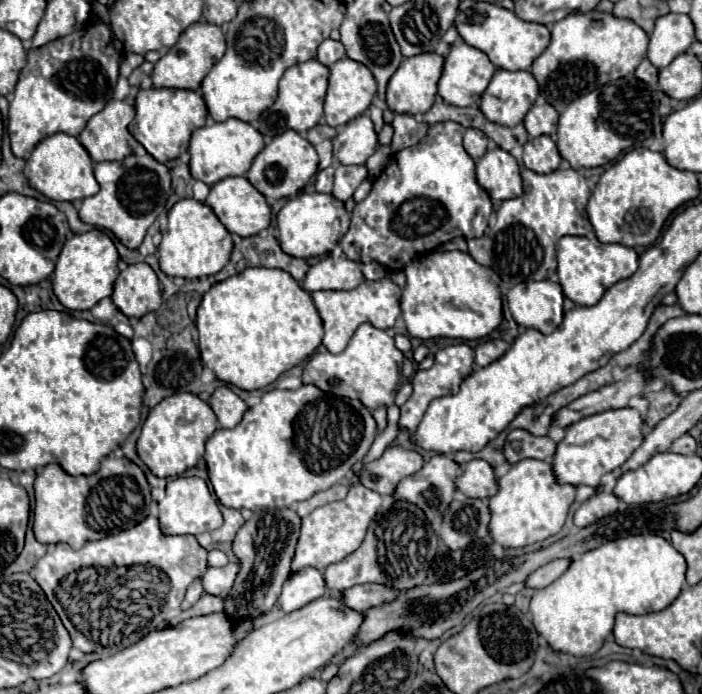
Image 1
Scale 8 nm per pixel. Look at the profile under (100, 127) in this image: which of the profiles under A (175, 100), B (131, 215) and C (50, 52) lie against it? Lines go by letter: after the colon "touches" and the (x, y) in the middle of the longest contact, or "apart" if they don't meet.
A: touches (131, 122)
B: touches (113, 160)
C: touches (91, 117)

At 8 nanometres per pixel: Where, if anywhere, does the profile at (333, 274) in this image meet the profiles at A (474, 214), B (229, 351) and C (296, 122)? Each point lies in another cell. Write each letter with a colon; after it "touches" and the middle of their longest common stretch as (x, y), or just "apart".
A: touches (352, 259)
B: touches (304, 289)
C: apart

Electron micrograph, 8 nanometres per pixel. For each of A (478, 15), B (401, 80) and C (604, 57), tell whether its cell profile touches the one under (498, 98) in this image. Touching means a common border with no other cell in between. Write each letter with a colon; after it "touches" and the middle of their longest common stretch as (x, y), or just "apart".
A: touches (511, 70)
B: apart
C: touches (536, 82)

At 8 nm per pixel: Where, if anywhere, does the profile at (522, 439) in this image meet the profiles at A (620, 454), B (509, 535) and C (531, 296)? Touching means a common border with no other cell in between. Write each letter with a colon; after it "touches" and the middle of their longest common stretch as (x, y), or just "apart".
A: touches (554, 453)
B: touches (531, 458)
C: apart

